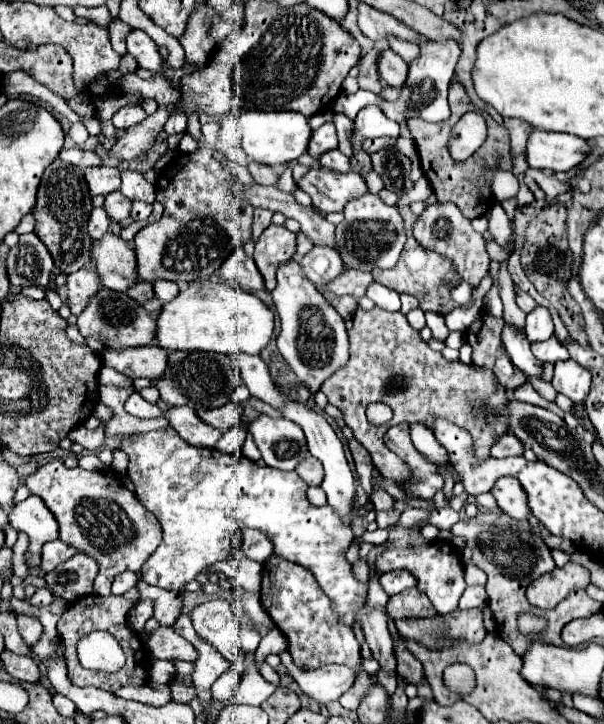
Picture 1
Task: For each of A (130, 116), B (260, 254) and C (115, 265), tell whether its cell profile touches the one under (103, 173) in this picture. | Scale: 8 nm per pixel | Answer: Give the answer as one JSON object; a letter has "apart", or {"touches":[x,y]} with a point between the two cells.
{"A":"apart","B":"apart","C":"apart"}

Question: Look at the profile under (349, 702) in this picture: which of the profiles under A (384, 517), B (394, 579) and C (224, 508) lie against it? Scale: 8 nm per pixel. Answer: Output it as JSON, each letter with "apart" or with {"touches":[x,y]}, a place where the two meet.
{"A":"apart","B":"apart","C":{"touches":[324,593]}}

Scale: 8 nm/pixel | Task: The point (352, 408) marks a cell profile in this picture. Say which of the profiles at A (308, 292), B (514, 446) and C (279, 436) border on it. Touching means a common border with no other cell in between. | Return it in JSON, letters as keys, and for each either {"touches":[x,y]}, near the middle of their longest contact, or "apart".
{"A":{"touches":[341,366]},"B":{"touches":[494,441]},"C":"apart"}

